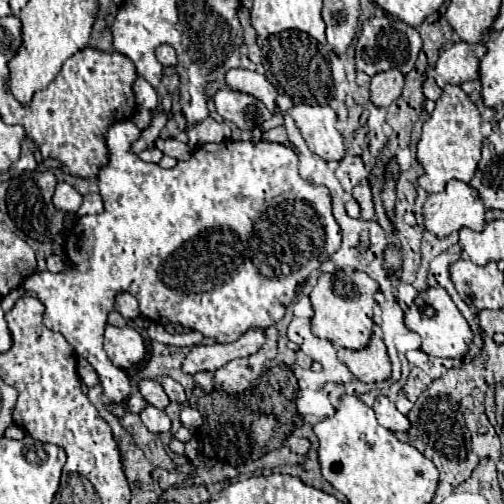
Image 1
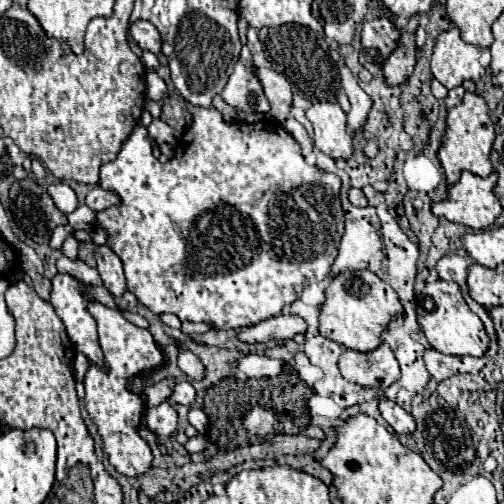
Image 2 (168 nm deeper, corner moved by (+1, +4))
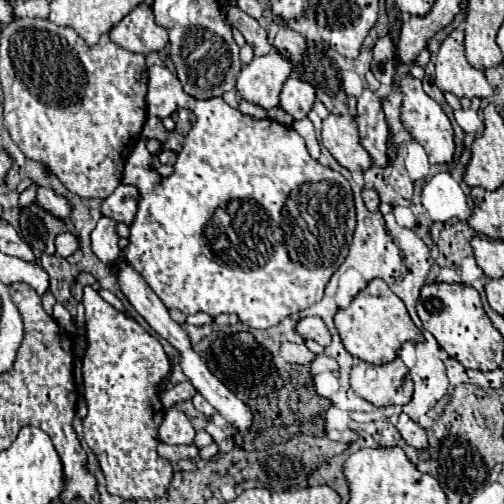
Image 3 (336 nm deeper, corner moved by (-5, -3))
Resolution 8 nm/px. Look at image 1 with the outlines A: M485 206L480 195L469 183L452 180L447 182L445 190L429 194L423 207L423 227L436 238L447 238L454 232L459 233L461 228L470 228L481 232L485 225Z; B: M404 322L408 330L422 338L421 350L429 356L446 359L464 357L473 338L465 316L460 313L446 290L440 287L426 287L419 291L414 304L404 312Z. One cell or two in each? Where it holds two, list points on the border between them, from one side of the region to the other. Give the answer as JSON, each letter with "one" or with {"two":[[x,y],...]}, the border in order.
{"A":"one","B":"one"}

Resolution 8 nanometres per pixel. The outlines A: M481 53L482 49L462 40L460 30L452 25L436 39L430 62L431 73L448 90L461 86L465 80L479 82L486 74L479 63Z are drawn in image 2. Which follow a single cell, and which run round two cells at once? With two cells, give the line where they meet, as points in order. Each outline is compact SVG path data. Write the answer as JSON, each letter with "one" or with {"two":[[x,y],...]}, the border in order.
{"A":"one"}

